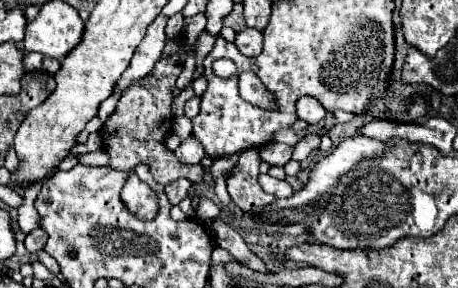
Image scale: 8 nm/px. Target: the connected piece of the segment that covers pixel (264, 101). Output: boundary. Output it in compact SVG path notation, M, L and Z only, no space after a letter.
M251 71L239 75L239 95L257 107L265 107L265 109L275 107L273 95L265 89L258 76Z

